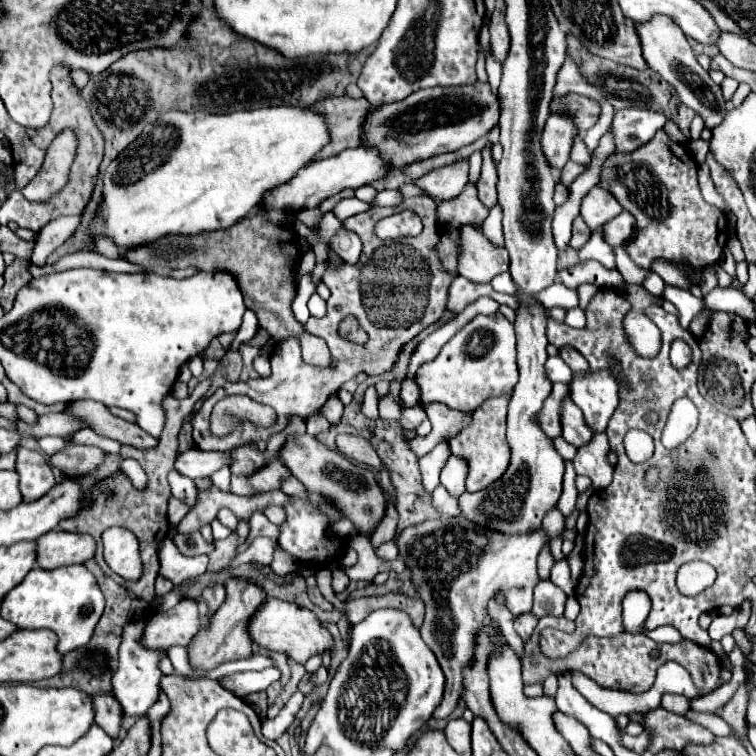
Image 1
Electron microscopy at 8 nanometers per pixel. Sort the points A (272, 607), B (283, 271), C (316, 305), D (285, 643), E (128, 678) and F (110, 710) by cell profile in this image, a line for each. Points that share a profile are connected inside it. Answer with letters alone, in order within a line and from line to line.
A D
B
C
E
F

